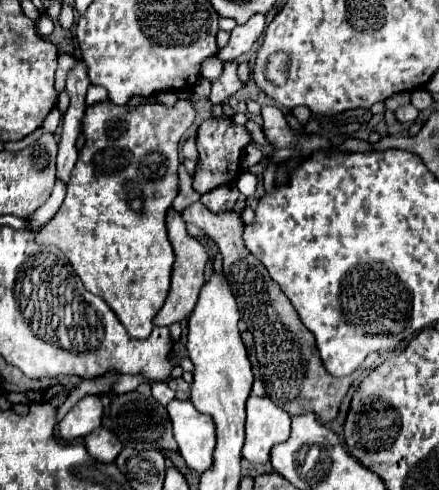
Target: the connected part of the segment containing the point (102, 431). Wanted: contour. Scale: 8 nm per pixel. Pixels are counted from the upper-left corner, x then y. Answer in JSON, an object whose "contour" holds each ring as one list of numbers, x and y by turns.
{"contour":[[97,428,85,438,85,448,93,460,109,464,121,452,121,442,107,428]]}

